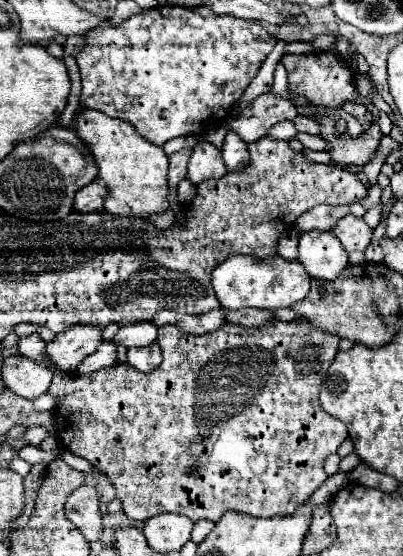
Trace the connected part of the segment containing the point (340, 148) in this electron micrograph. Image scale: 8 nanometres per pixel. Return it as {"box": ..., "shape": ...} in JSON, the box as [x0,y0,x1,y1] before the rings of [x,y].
{"box":[316,118,382,166],"shape":[[[316,118],[316,120],[322,126],[320,136],[328,140],[330,156],[338,166],[346,166],[346,164],[364,166],[370,160],[372,152],[378,148],[378,140],[382,136],[378,122],[372,122],[372,126],[360,138],[350,138],[348,134],[336,136],[334,120],[330,118]]]}

